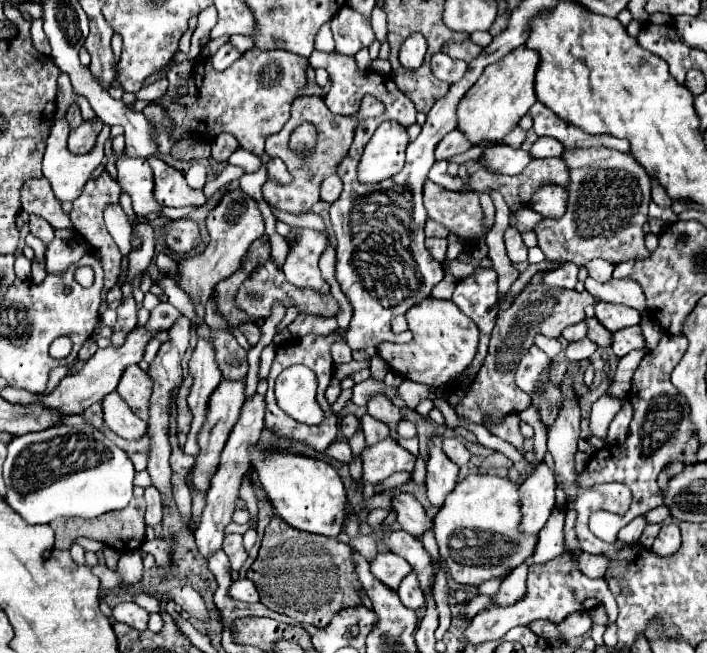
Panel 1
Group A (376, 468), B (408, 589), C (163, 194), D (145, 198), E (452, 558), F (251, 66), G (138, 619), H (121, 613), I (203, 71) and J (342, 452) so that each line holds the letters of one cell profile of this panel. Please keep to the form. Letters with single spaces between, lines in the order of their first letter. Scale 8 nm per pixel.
A
B
C
D
E
F I
G H
J

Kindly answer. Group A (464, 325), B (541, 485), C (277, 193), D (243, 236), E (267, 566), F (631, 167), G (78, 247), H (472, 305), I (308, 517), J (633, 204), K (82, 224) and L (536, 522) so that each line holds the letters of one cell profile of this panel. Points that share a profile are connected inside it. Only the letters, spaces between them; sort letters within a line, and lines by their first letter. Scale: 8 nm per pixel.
A
B L
C
D
E
F J
G
H
I
K

